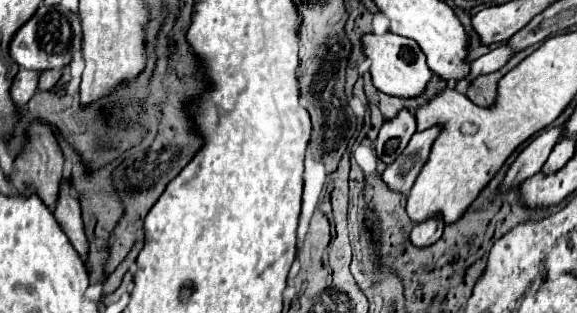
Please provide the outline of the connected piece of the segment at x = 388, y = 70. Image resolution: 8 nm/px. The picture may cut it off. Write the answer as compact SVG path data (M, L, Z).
M395 33L387 35L363 35L363 49L367 59L371 61L371 75L373 75L373 85L391 97L405 97L405 99L415 99L423 95L427 89L427 83L431 79L431 69L427 67L427 61L423 57L423 51L415 41L407 41L407 37L399 37Z

